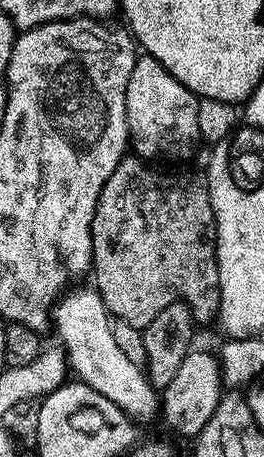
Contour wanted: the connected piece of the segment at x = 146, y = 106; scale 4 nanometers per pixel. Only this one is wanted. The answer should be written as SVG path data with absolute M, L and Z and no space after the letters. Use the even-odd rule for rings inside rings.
M138 57L135 68L131 68L131 80L127 80L127 128L132 153L146 160L191 157L203 142L197 103L197 95L175 80L159 60Z

